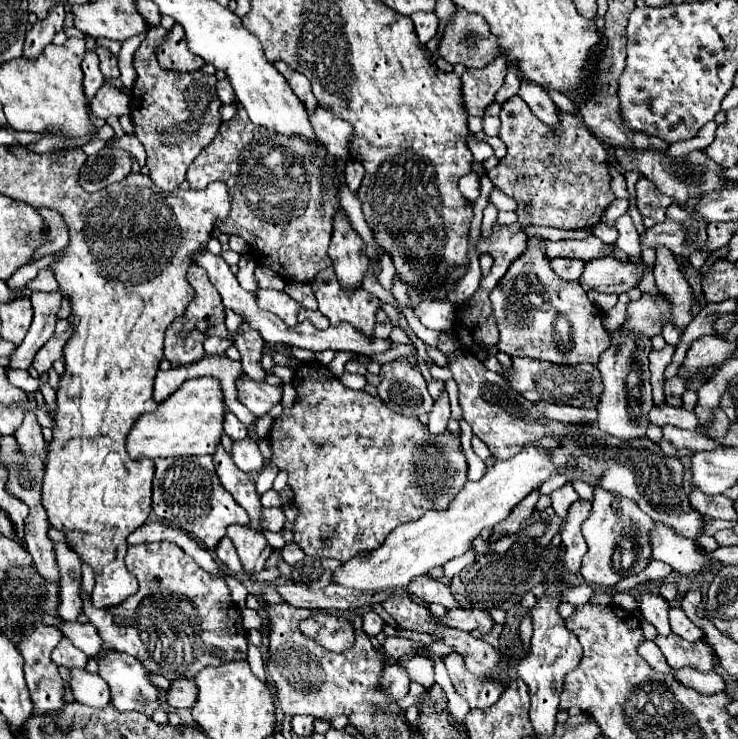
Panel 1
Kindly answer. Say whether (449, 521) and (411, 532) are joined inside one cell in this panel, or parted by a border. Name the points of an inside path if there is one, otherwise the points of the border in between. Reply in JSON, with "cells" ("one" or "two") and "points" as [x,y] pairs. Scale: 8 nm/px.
{"cells":"one","points":[[430,524]]}

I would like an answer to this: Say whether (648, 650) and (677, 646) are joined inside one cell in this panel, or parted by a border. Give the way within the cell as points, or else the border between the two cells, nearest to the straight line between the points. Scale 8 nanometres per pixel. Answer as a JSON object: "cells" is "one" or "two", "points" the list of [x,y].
{"cells":"two","points":[[655,642],[663,652],[672,670]]}

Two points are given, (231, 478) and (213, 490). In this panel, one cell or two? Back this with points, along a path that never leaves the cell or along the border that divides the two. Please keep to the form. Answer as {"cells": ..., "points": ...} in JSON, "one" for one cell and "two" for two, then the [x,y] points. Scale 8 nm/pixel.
{"cells":"two","points":[[212,456],[217,475],[223,487],[247,511],[249,518],[248,526]]}

